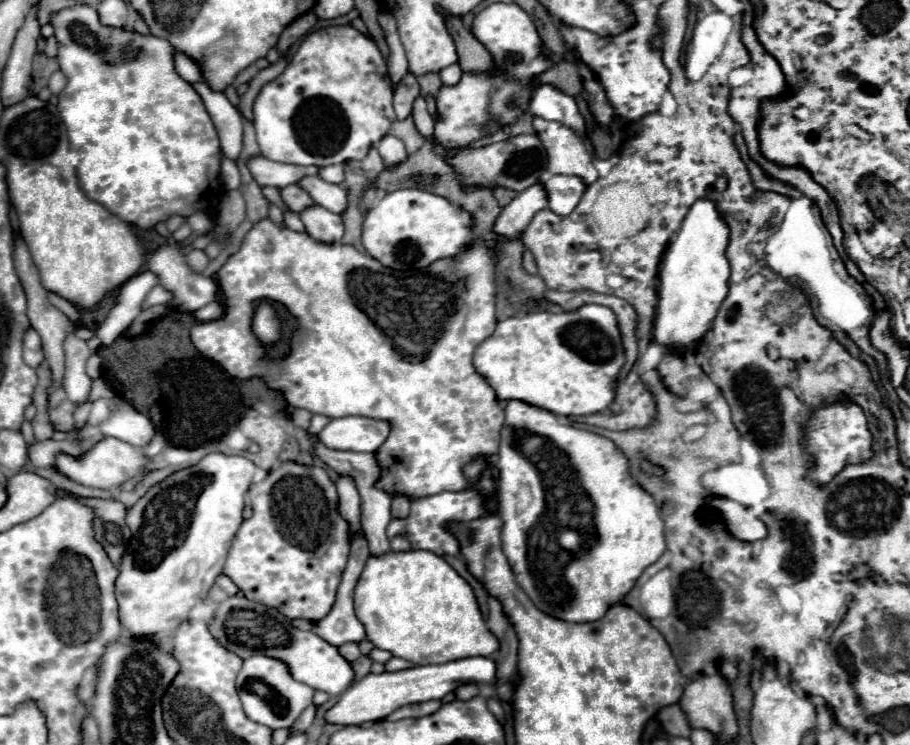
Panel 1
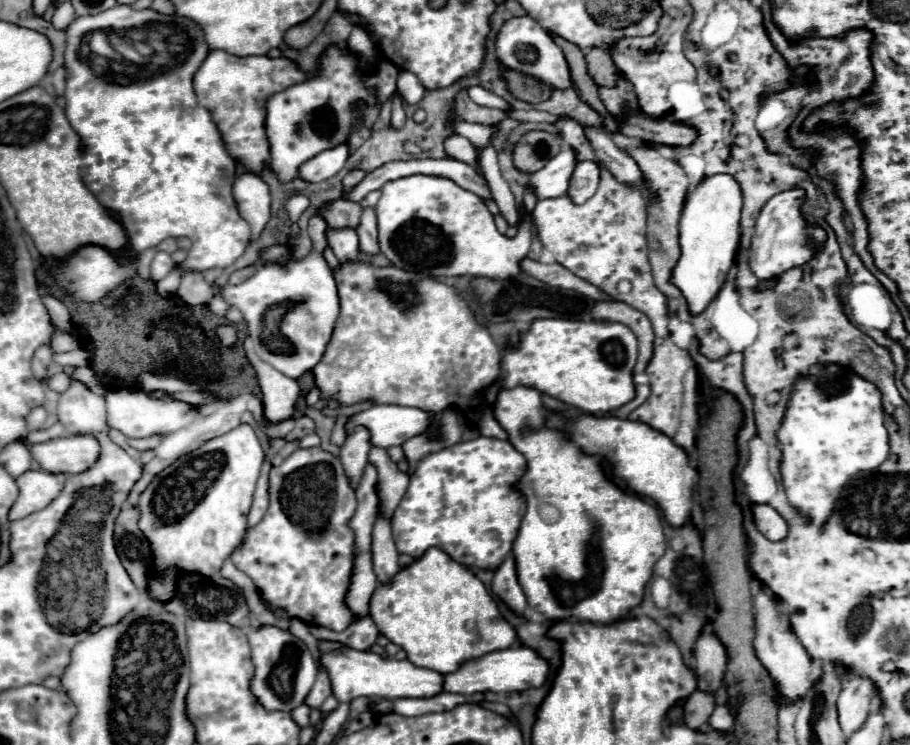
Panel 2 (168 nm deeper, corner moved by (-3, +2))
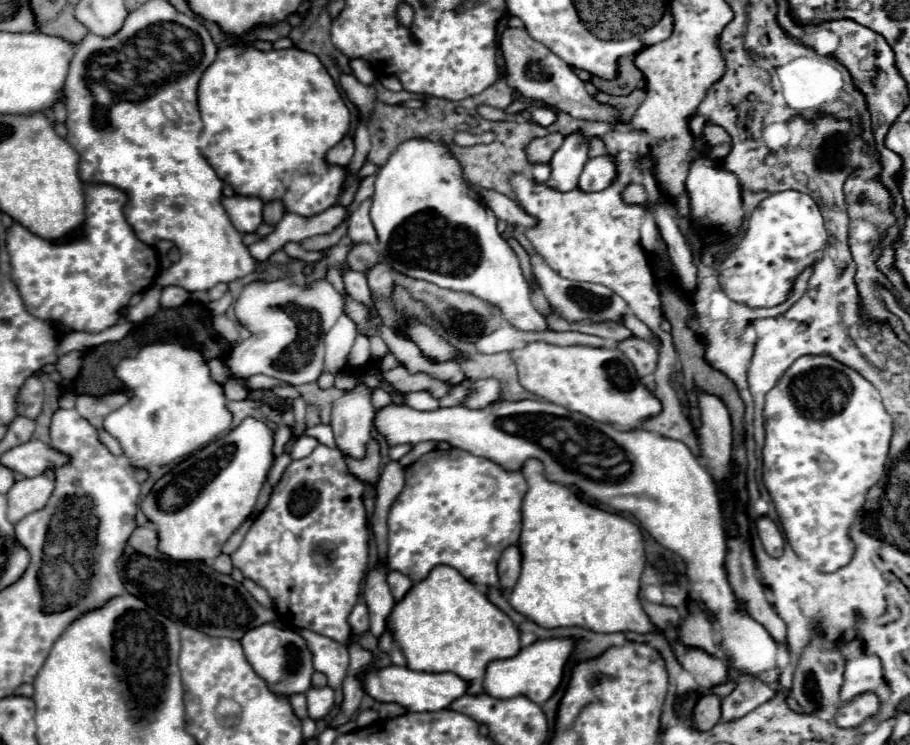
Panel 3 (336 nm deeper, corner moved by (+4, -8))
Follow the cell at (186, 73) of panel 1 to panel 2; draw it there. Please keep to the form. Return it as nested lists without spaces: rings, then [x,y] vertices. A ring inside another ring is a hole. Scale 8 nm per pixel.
[[[212,50],[206,62],[198,68],[194,76],[194,90],[198,102],[210,112],[228,154],[244,166],[246,172],[262,174],[270,164],[270,142],[266,136],[266,102],[276,92],[288,86],[306,82],[310,78],[296,62],[280,56],[232,56],[224,50]]]

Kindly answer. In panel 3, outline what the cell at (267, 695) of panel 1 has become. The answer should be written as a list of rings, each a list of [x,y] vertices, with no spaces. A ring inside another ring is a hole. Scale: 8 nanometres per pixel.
[[[263,624],[259,628],[251,628],[251,632],[245,632],[241,638],[243,652],[247,656],[247,662],[253,666],[255,674],[265,680],[267,688],[275,692],[275,696],[287,696],[303,694],[311,688],[311,676],[313,676],[313,662],[311,652],[305,646],[305,640],[295,634],[293,630],[281,630],[273,624]],[[277,638],[277,640],[273,640]]]

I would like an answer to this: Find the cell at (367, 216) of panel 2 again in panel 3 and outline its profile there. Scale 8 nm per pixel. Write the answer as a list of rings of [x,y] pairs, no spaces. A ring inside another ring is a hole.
[[[377,262],[375,266],[367,268],[365,276],[367,276],[369,288],[375,290],[375,294],[379,294],[379,296],[389,296],[391,294],[393,274],[391,274],[391,268],[385,262]]]

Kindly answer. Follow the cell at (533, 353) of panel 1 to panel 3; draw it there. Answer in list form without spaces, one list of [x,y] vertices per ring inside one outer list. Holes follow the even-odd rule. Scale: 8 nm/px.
[[[531,342],[525,348],[513,350],[511,356],[519,370],[519,382],[531,394],[537,394],[539,398],[545,398],[553,404],[571,408],[571,412],[591,416],[591,420],[617,426],[617,430],[633,430],[645,418],[661,412],[661,402],[649,390],[645,390],[645,386],[639,382],[633,370],[633,364],[627,360],[627,356],[623,356],[623,352],[615,348],[593,348],[593,346],[565,346],[563,348],[563,346],[547,344],[547,342]]]

